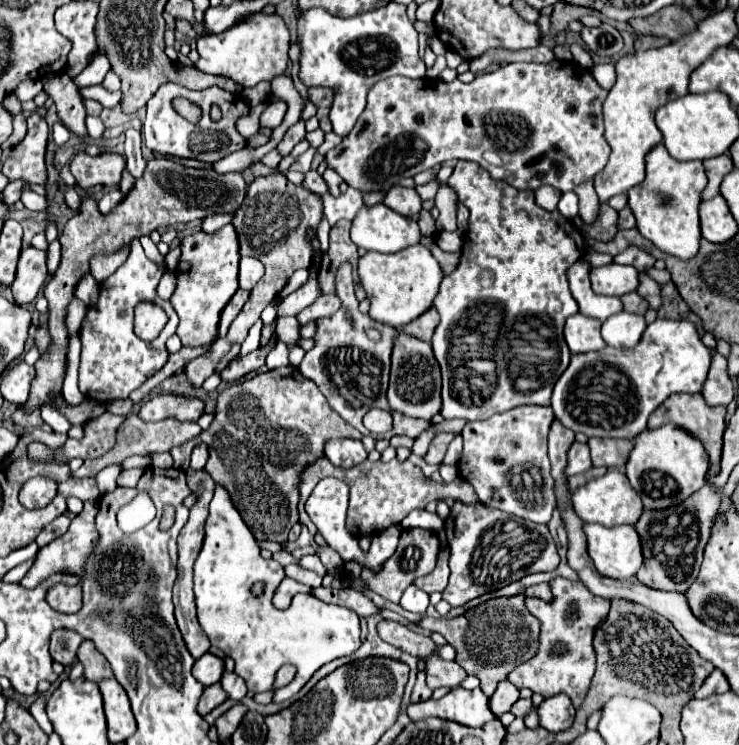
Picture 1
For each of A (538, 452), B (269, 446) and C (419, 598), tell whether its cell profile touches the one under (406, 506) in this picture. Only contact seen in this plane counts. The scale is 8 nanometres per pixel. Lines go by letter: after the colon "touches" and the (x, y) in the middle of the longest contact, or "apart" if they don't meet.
A: touches (470, 485)
B: touches (298, 486)
C: apart

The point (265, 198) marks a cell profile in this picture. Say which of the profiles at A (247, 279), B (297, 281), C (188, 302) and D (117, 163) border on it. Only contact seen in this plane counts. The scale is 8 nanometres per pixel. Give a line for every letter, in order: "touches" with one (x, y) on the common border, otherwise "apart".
A: touches (262, 265)
B: touches (291, 276)
C: touches (237, 238)
D: apart

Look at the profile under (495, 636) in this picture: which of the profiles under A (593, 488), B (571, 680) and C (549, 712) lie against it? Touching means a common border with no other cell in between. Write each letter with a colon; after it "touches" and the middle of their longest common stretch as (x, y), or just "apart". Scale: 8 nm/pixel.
A: apart
B: touches (538, 637)
C: apart

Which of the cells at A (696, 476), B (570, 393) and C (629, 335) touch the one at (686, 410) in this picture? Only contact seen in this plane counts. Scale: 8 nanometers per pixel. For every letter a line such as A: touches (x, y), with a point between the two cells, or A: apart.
A: touches (689, 434)
B: touches (664, 401)
C: apart

